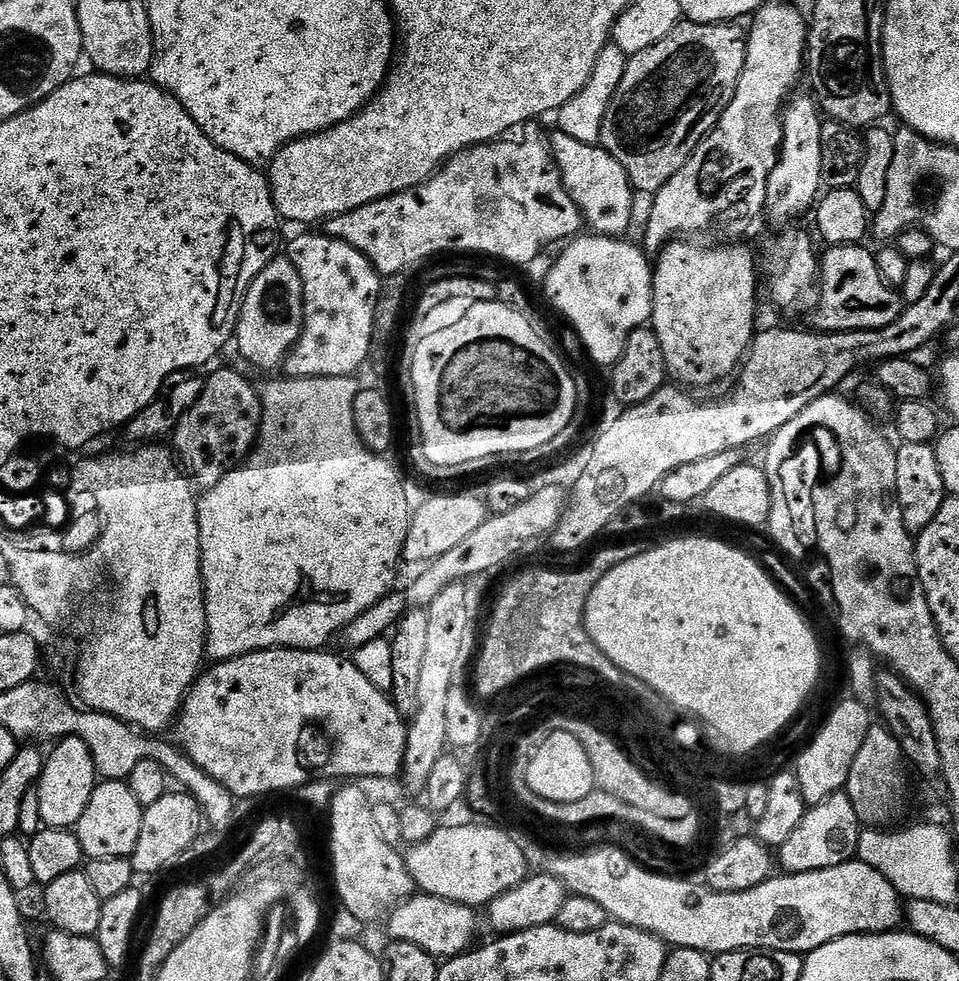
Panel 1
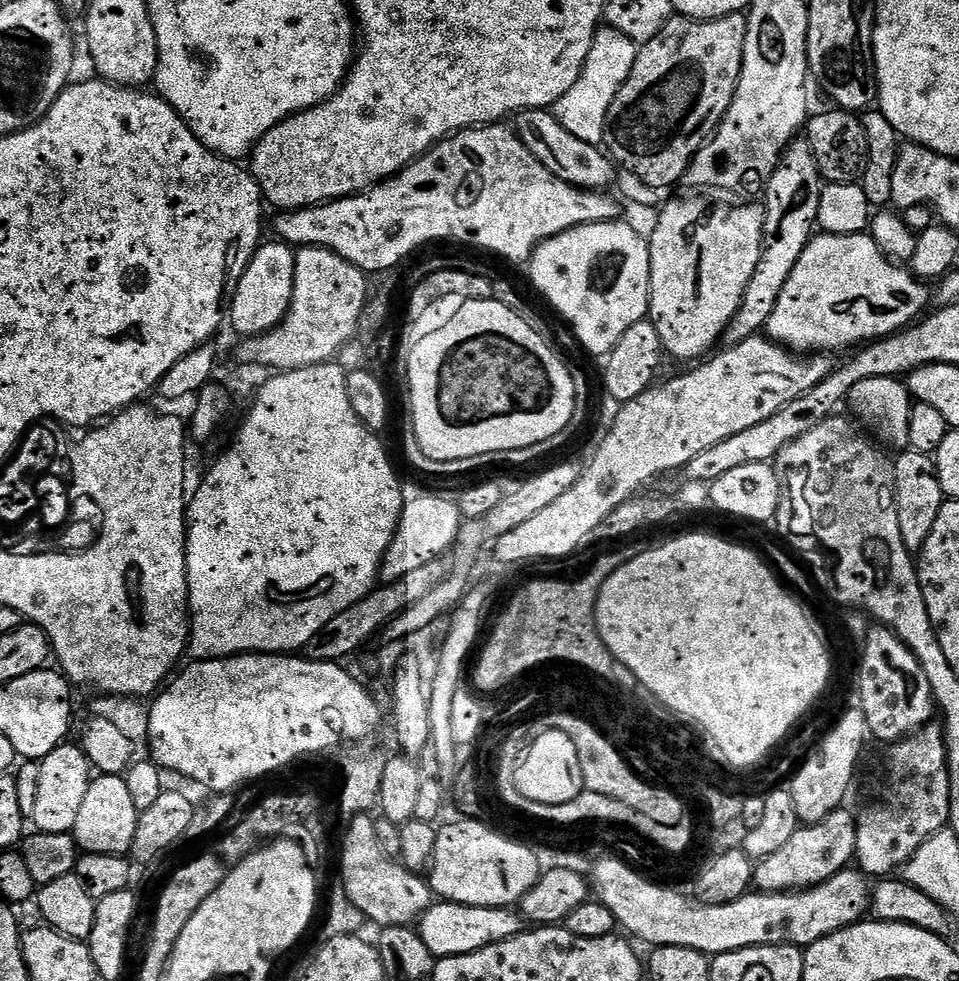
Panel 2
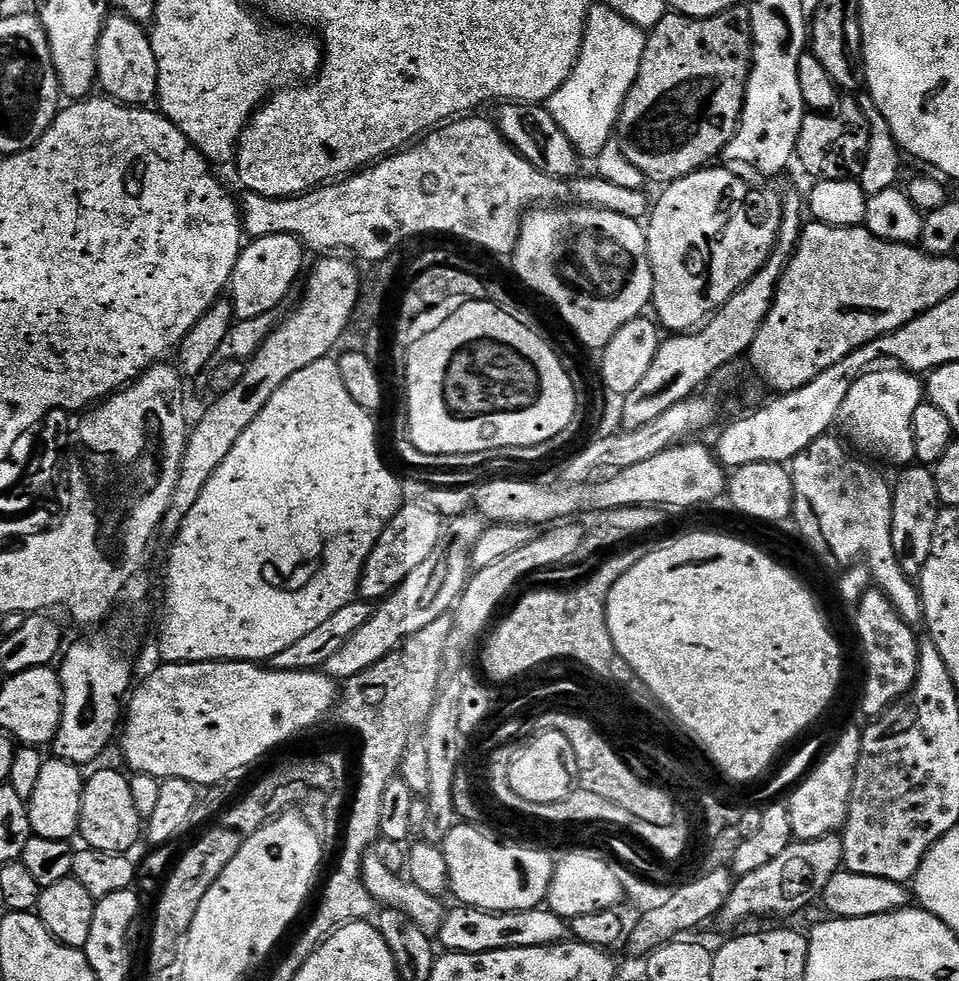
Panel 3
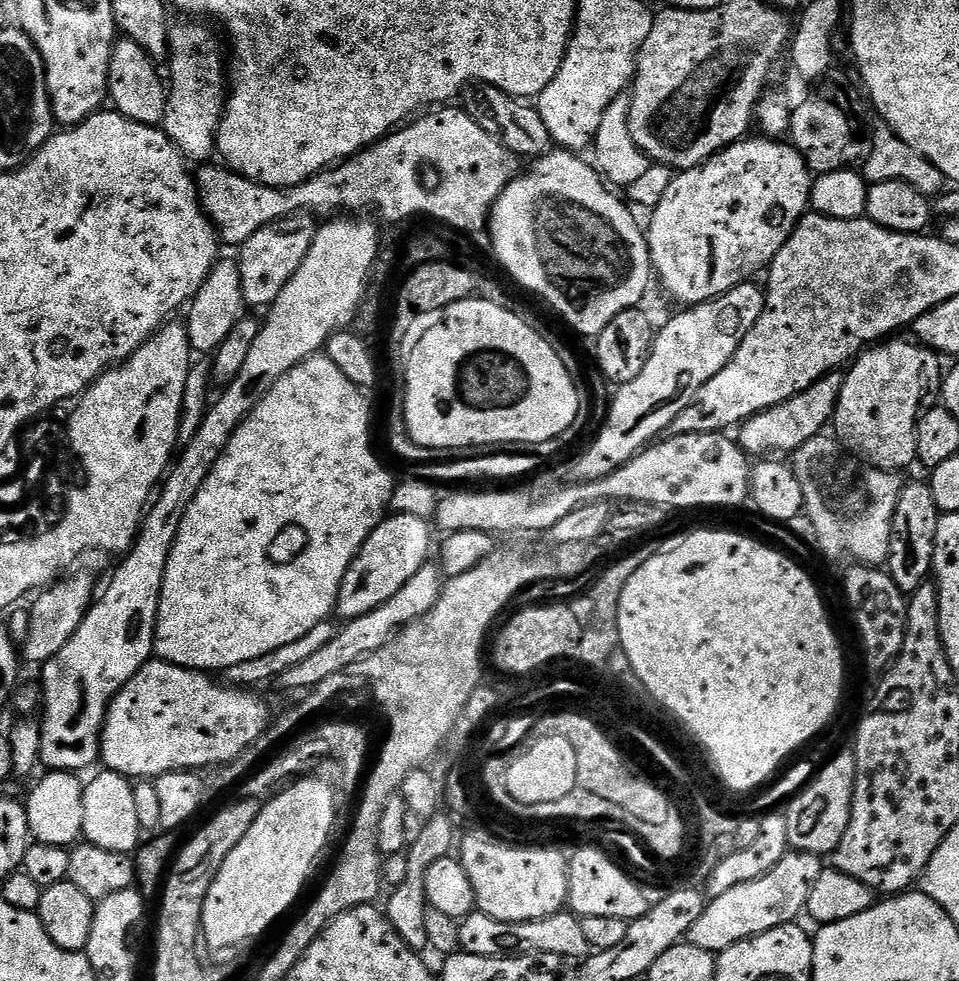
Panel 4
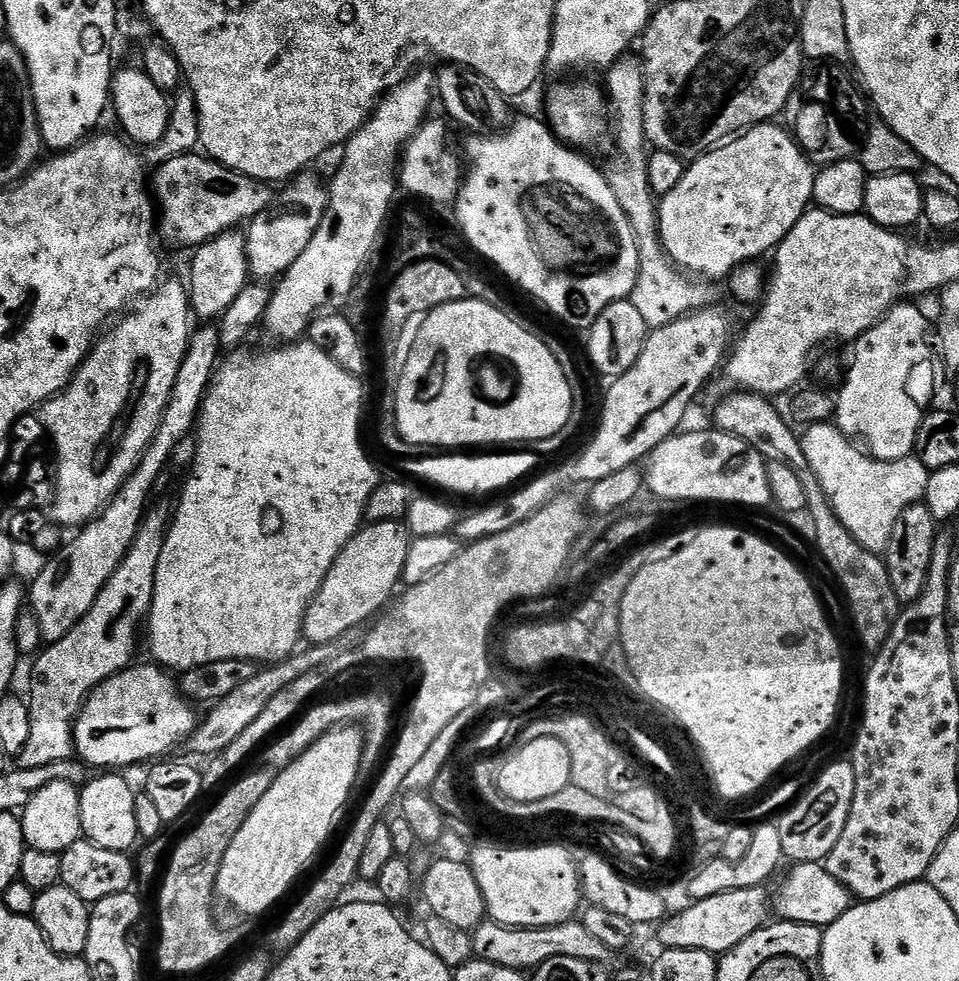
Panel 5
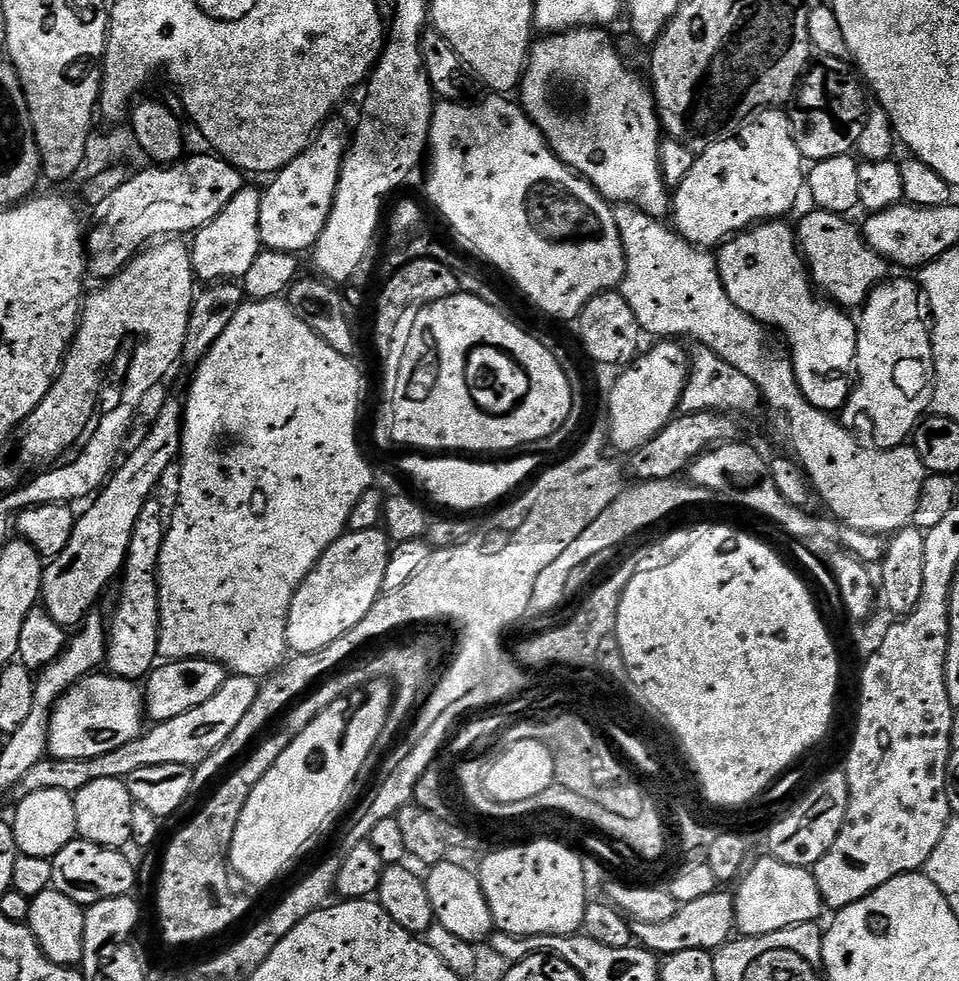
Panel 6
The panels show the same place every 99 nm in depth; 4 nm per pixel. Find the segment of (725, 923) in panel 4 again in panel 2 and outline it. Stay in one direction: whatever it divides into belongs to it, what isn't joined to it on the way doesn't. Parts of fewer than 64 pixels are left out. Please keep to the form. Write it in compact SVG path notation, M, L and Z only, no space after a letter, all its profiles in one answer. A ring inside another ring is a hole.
M844 806L835 808L819 824L801 826L778 854L770 854L770 858L755 865L753 885L761 892L795 892L818 886L845 871L856 855L856 816L846 809Z

